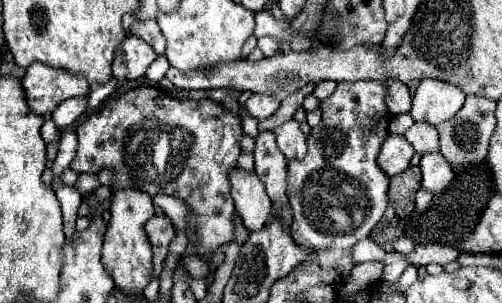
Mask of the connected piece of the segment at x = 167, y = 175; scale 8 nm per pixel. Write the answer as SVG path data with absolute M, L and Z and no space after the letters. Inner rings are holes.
M130 87L128 91L118 91L110 95L100 109L90 113L80 127L80 139L78 139L78 151L70 165L76 173L98 173L100 169L112 169L114 181L112 191L116 189L138 189L148 193L150 197L158 193L168 193L174 197L184 199L190 205L190 217L192 225L198 233L198 257L216 251L220 245L230 243L234 237L234 225L232 225L232 213L234 203L230 197L230 181L228 173L232 171L238 155L240 155L240 139L242 139L242 121L226 111L222 105L202 99L198 103L184 101L180 103L174 97L160 95L156 87ZM158 123L168 123L182 129L158 129Z

